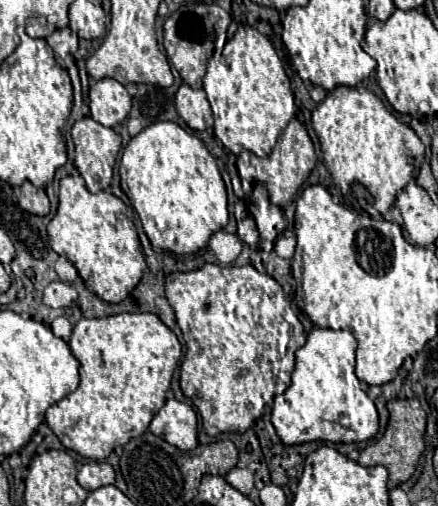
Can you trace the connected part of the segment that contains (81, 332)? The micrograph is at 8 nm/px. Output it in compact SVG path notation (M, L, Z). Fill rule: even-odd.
M120 313L104 319L80 319L72 331L70 349L80 361L80 385L46 411L46 423L66 449L88 459L104 461L116 445L126 445L130 439L140 437L152 417L162 409L172 373L182 355L182 345L156 313Z

